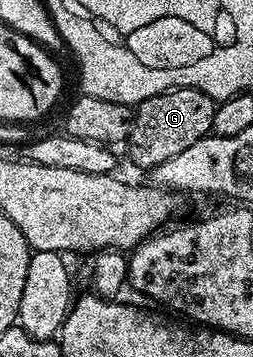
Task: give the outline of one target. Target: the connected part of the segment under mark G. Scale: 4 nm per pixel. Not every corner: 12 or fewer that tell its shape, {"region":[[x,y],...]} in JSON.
{"region":[[187,86],[139,102],[131,160],[153,168],[211,133],[213,98]]}

